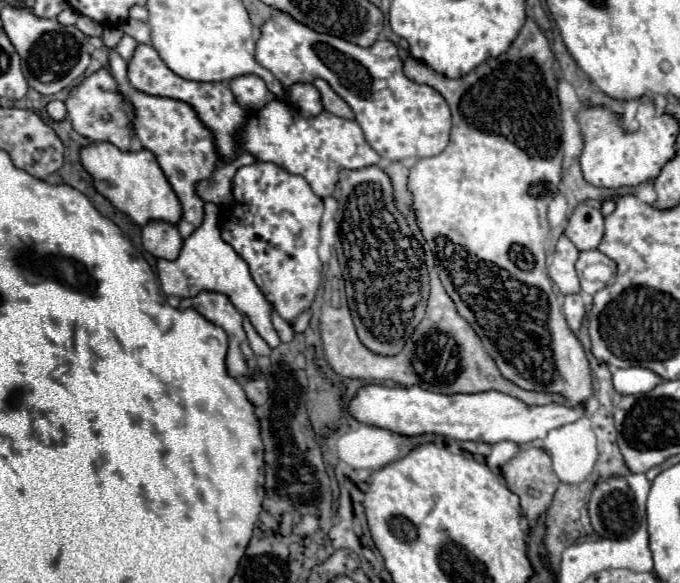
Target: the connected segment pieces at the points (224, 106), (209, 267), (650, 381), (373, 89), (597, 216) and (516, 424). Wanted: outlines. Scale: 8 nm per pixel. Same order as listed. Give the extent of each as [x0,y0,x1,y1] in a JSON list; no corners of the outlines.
[[129,44,247,162],[157,202,281,348],[613,368,663,394],[255,10,451,160],[565,204,605,250],[347,384,585,444]]

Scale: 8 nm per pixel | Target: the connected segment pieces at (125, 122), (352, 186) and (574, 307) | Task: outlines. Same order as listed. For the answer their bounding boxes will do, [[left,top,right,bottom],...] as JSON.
[[65,68,133,152],[335,168,429,356],[563,294,585,332]]

